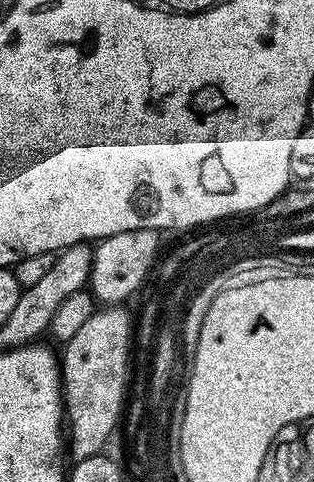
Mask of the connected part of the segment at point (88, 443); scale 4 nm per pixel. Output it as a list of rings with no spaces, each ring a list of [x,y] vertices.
[[[106,305],[95,310],[88,322],[64,345],[61,352],[62,401],[64,431],[68,436],[71,460],[87,459],[99,454],[114,430],[119,430],[127,402],[128,376],[132,371],[132,325],[122,305]]]

